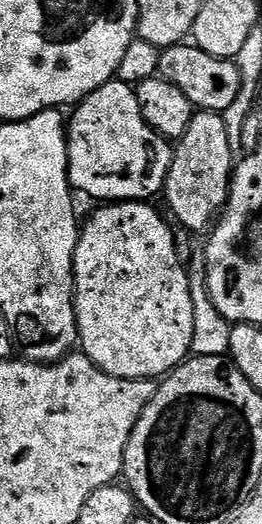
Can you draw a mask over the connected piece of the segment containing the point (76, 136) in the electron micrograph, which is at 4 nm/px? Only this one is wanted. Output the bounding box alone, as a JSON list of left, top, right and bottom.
[67,79,173,203]

